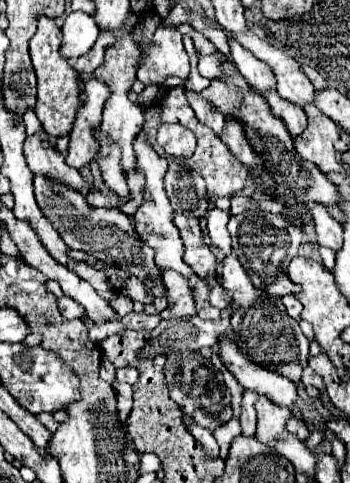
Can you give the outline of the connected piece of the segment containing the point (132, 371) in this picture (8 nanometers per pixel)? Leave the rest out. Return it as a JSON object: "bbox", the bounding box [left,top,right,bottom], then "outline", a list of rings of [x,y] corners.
{"bbox":[116,367,140,385],"outline":[[[122,367],[122,369],[116,369],[116,377],[118,377],[118,381],[122,381],[122,383],[128,383],[128,385],[134,385],[136,381],[138,381],[138,377],[140,377],[140,371],[136,369],[136,367]]]}

